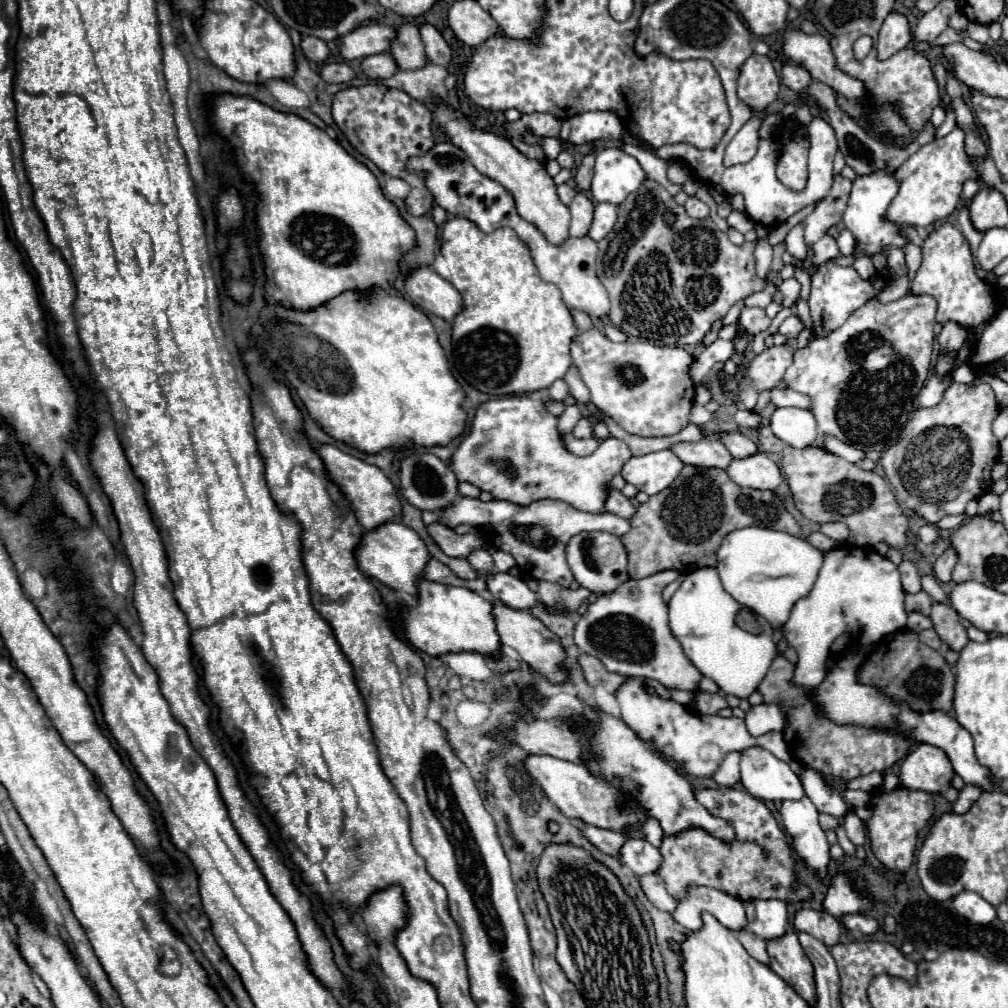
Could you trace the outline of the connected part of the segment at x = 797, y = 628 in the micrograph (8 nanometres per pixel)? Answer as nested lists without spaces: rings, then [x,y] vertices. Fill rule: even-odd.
[[[836,546],[834,550],[824,554],[824,564],[818,572],[818,580],[816,580],[812,592],[794,604],[788,622],[782,626],[784,638],[798,652],[796,684],[800,684],[800,688],[816,688],[826,678],[826,672],[828,672],[826,662],[830,656],[830,646],[840,634],[850,632],[854,640],[862,640],[864,644],[874,644],[874,642],[882,640],[884,636],[888,636],[896,630],[902,630],[904,626],[906,626],[904,588],[900,584],[898,566],[872,548]]]

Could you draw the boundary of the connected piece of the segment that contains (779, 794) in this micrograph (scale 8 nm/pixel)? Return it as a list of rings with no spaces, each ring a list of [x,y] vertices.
[[[752,746],[742,752],[742,762],[740,762],[740,772],[742,772],[742,784],[744,788],[762,800],[800,800],[804,796],[800,778],[794,774],[794,770],[788,766],[784,760],[776,760],[772,752]]]

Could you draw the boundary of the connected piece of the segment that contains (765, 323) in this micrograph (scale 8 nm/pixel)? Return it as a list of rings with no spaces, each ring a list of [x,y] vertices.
[[[754,308],[754,312],[746,312],[740,318],[740,326],[750,334],[760,334],[770,326],[770,318],[762,308]]]

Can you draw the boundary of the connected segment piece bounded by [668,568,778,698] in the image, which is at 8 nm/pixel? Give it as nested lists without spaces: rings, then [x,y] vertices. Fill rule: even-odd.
[[[698,568],[684,576],[680,588],[670,598],[668,616],[672,634],[702,676],[712,678],[726,694],[748,698],[766,676],[778,650],[772,640],[774,630],[764,618],[760,618],[762,634],[750,634],[734,622],[742,608],[742,604],[724,592],[716,568]]]

